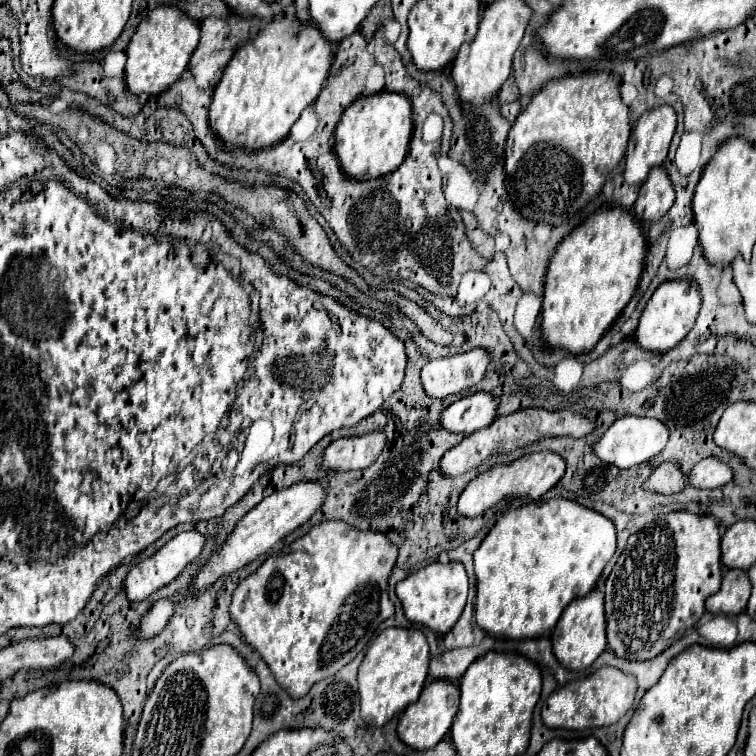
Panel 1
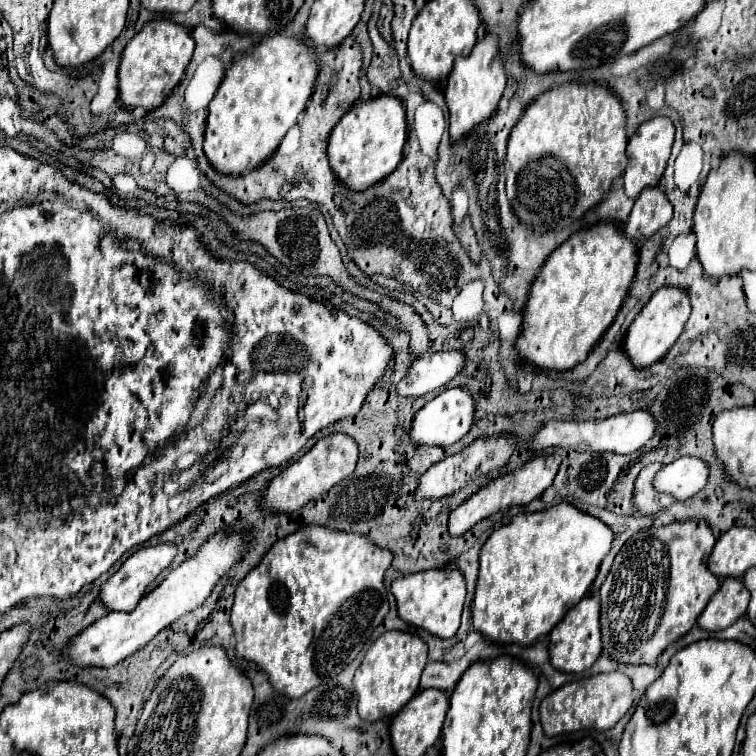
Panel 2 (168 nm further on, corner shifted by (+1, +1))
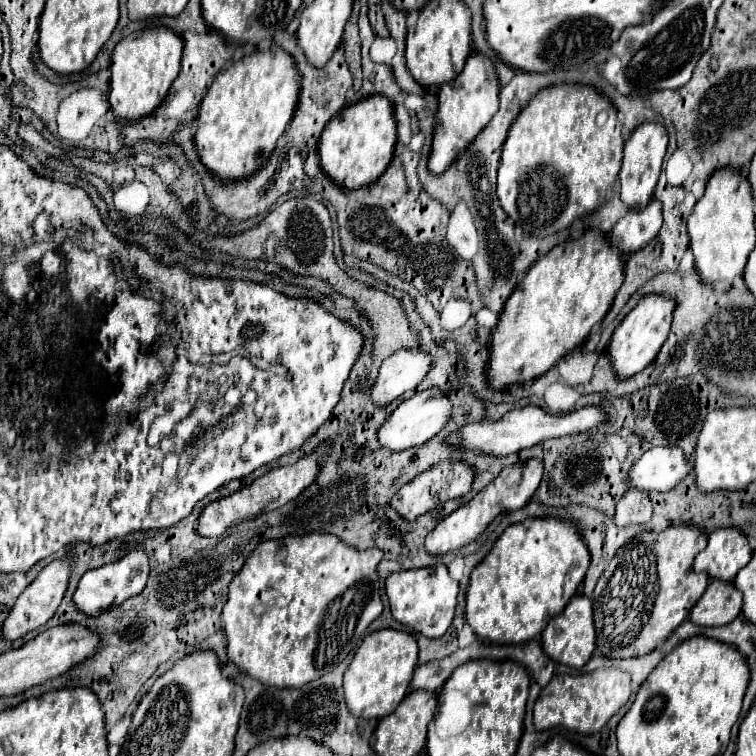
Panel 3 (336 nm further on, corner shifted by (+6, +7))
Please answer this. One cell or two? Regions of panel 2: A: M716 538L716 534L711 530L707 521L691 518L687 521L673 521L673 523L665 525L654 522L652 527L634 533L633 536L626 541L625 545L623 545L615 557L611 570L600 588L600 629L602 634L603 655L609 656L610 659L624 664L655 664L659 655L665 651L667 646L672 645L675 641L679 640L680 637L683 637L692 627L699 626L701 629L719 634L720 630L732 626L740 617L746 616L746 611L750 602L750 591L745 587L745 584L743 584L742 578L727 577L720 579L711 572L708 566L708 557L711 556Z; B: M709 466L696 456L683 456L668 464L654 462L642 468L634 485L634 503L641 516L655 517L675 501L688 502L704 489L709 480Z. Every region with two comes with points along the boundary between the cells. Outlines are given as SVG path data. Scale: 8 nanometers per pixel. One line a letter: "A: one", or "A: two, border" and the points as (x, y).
A: two, border (721, 579), (718, 588), (706, 602), (698, 616), (697, 625)
B: two, border (663, 464), (654, 477), (653, 485), (659, 491), (667, 492), (676, 500)

